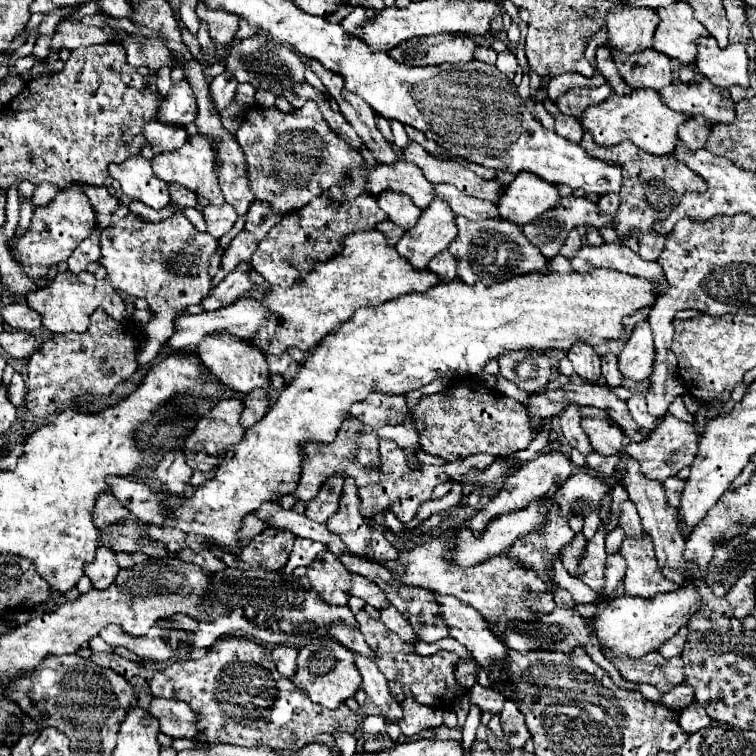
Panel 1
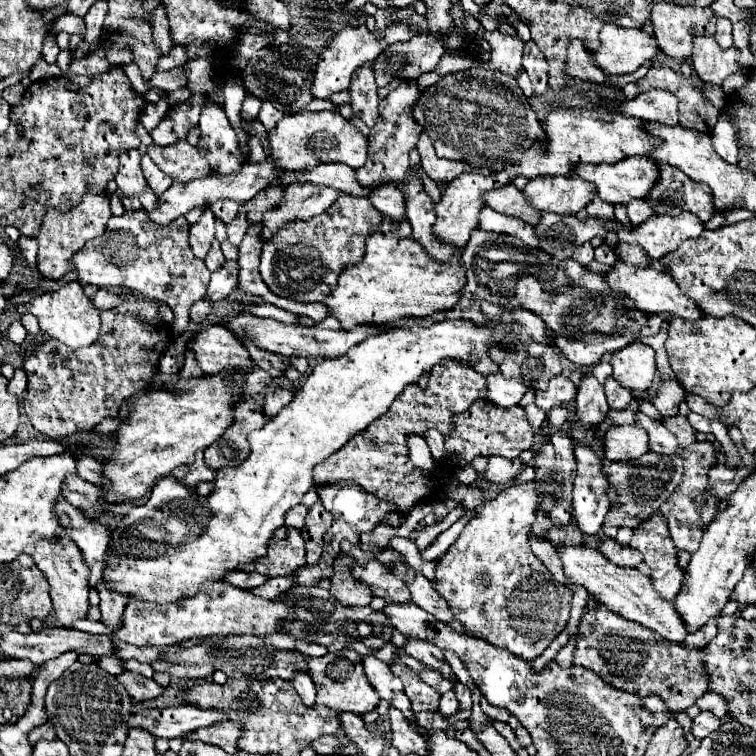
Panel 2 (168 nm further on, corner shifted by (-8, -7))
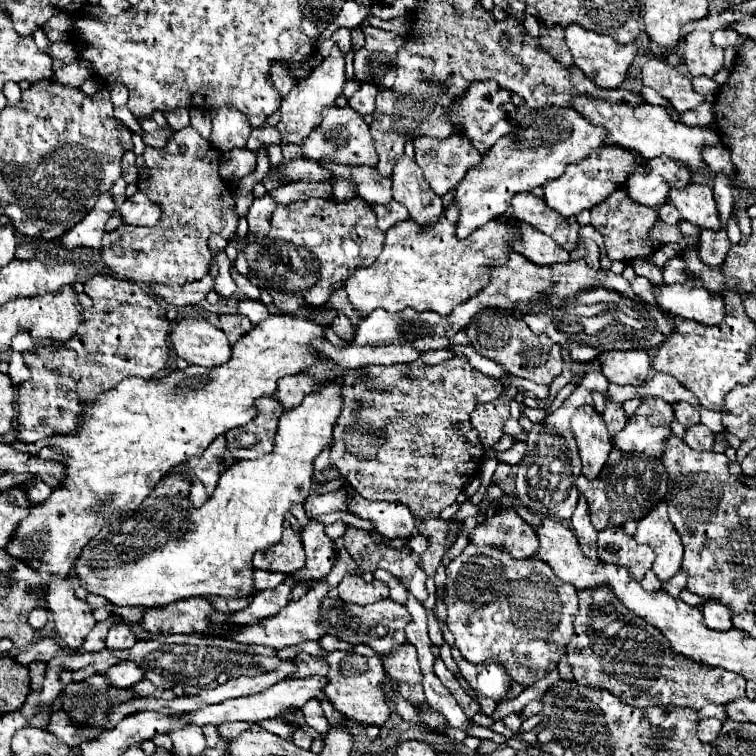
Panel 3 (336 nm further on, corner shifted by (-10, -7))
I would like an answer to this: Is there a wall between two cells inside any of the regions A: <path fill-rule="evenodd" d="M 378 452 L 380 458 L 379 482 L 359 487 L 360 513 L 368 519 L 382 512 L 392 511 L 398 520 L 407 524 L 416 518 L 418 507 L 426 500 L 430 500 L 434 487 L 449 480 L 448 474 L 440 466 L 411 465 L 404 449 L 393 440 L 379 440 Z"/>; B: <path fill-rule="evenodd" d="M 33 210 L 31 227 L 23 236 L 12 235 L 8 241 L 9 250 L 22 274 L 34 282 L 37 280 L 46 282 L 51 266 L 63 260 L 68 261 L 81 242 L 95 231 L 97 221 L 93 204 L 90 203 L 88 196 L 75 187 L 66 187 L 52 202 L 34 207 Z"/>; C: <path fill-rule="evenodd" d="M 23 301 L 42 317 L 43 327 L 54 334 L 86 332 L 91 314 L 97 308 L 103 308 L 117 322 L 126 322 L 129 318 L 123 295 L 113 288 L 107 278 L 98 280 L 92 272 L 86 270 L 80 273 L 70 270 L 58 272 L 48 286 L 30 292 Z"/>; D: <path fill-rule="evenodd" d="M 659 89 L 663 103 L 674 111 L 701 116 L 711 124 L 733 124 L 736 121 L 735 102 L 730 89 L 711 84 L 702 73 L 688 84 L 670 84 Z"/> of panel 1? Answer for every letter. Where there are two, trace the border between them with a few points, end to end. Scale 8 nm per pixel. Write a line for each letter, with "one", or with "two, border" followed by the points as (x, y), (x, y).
A: one
B: one
C: one
D: one

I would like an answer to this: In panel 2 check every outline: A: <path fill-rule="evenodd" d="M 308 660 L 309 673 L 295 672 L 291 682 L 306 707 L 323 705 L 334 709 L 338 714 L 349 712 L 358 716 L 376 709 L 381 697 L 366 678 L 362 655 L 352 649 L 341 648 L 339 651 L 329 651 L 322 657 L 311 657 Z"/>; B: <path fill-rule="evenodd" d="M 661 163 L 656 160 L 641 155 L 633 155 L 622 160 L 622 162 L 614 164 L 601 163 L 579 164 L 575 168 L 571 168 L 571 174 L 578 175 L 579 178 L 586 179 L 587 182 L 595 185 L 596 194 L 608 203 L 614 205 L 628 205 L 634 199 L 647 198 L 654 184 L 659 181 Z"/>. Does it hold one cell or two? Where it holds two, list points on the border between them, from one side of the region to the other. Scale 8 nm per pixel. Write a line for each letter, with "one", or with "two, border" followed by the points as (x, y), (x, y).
A: two, border (310, 673), (310, 678), (316, 692), (314, 699), (317, 704)
B: one

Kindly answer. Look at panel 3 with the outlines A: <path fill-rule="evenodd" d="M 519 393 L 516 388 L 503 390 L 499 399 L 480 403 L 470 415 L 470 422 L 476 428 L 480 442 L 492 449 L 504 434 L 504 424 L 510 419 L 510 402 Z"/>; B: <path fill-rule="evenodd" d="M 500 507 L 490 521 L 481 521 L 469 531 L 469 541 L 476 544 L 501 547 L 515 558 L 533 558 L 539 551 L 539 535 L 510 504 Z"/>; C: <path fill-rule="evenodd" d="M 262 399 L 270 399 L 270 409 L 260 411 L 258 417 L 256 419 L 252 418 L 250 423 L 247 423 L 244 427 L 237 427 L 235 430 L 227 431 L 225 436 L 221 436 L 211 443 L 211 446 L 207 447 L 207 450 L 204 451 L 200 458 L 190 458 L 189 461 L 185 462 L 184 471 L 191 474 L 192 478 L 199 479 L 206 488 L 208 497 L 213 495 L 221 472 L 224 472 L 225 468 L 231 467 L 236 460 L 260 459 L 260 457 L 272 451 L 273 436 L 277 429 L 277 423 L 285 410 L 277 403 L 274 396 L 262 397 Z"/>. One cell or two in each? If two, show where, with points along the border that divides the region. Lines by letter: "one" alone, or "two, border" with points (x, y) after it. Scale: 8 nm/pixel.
A: one
B: one
C: two, border (225, 436), (224, 443), (226, 449), (237, 459)

